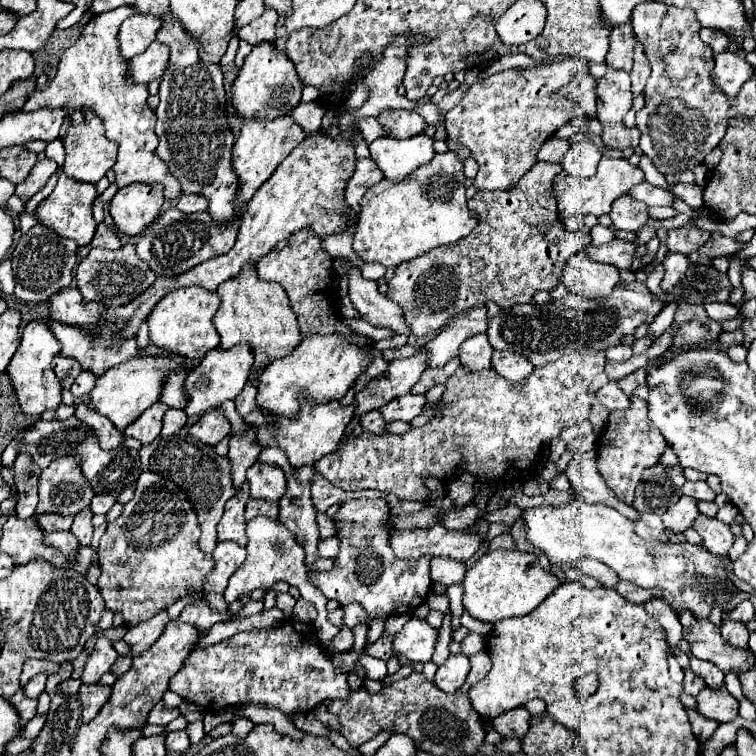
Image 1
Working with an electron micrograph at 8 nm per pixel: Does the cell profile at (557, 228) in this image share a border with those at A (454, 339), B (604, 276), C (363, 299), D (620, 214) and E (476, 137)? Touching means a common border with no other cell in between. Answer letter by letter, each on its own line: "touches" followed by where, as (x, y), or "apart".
A: touches (456, 316)
B: touches (563, 269)
C: touches (400, 312)
D: apart
E: touches (513, 187)

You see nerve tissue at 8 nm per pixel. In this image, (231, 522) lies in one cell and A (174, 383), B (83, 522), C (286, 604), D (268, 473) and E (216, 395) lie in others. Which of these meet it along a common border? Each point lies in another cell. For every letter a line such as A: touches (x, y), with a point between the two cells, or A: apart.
A: apart
B: apart
C: apart
D: touches (249, 489)
E: apart

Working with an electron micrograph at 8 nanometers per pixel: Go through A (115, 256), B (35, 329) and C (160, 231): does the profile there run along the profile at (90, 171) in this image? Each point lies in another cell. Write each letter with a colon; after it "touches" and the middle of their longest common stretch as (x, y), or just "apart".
A: apart
B: apart
C: apart

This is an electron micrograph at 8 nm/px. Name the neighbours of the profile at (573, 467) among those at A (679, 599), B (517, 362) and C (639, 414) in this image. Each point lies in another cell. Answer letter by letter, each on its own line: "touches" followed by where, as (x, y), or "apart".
A: touches (604, 504)
B: apart
C: touches (606, 482)

